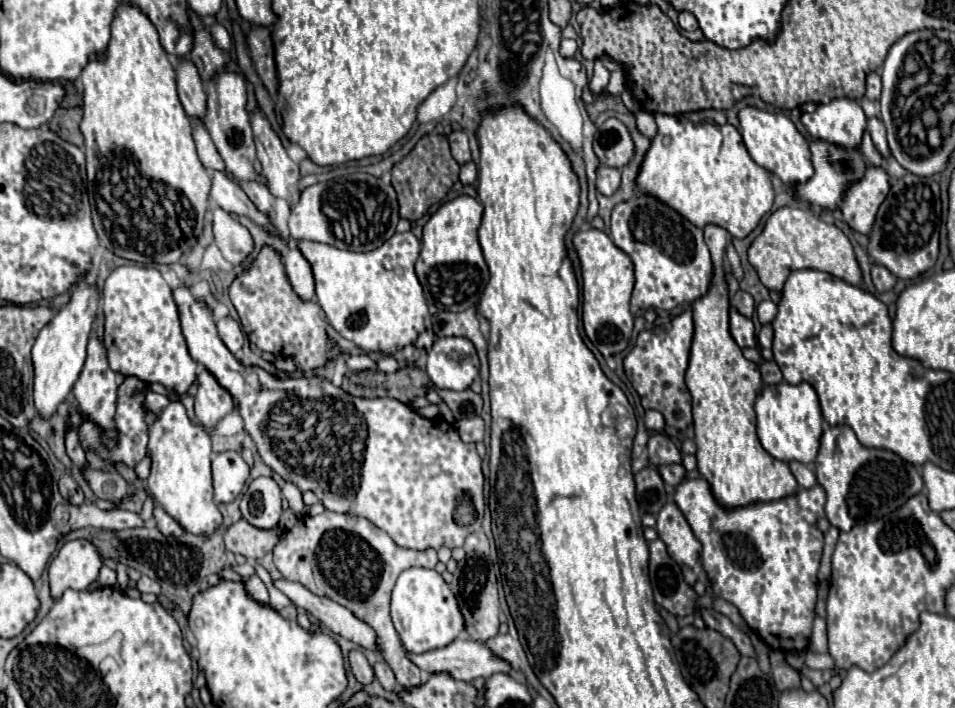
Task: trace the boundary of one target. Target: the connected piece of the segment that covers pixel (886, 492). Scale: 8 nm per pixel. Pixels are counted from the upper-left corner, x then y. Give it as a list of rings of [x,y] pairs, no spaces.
[[[848,425],[828,427],[822,433],[814,471],[818,483],[826,491],[826,517],[830,525],[840,531],[850,531],[856,525],[882,519],[924,489],[922,475],[914,465],[892,451],[862,447]]]

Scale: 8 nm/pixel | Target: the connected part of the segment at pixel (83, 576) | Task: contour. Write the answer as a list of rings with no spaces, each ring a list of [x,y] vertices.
[[[84,539],[64,543],[64,547],[58,551],[48,567],[52,599],[58,601],[66,589],[84,591],[98,579],[100,567],[102,559],[100,555],[96,555],[96,547],[92,547],[92,543]]]

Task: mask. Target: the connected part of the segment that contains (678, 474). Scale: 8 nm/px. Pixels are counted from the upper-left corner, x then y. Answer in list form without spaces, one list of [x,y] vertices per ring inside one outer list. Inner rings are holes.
[[[660,465],[660,467],[656,467],[656,469],[658,469],[660,477],[662,477],[670,487],[676,487],[676,485],[686,477],[686,471],[684,471],[682,465],[672,465],[672,467]]]

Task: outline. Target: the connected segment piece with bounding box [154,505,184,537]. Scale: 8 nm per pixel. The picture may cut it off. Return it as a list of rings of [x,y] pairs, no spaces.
[[[156,505],[156,509],[154,509],[154,517],[156,517],[156,521],[158,521],[158,529],[160,529],[164,535],[172,535],[172,537],[184,535],[182,525],[180,525],[176,519],[172,519],[160,505]]]

